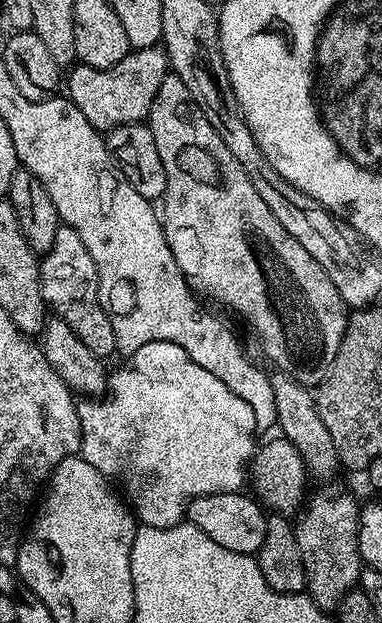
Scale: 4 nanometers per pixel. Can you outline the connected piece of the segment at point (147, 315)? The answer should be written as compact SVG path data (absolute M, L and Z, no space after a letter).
M54 98L51 100L39 100L41 108L45 108L45 168L32 168L29 172L35 174L35 178L39 178L39 182L43 182L43 190L47 190L47 194L51 194L51 202L55 202L55 210L57 211L57 219L64 227L75 230L75 234L79 234L83 246L87 246L87 254L91 254L91 258L95 258L95 266L99 274L99 298L103 310L107 314L107 318L111 322L111 330L115 330L115 342L118 349L123 353L132 354L139 350L139 346L147 346L147 342L159 342L160 340L170 340L179 346L183 346L183 350L187 350L187 354L199 366L203 366L203 370L211 370L211 374L215 374L215 378L219 378L219 382L223 382L223 386L227 386L227 390L231 390L235 394L239 394L239 398L243 398L243 402L247 402L247 406L251 406L251 410L257 419L258 429L273 428L277 422L277 414L275 412L275 390L269 381L270 373L264 372L257 364L249 361L247 353L241 349L241 344L237 341L237 336L220 320L217 316L212 316L209 312L201 309L201 304L196 300L194 289L191 287L190 281L186 280L185 275L179 270L179 266L175 262L175 254L171 254L171 246L165 237L165 225L159 215L158 209L147 199L143 198L143 194L139 194L139 190L135 190L131 186L131 182L127 182L127 178L121 169L118 168L112 156L109 155L109 146L106 137L97 131L95 126L91 126L91 122L87 122L87 118L83 118L83 112L79 110L67 98Z

